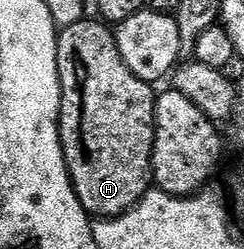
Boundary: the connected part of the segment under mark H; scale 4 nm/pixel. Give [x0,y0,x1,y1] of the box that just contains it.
[57,18,157,220]

